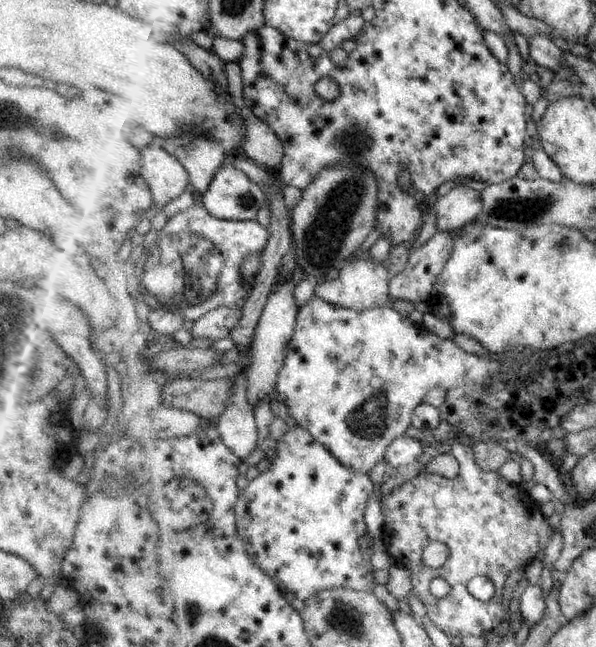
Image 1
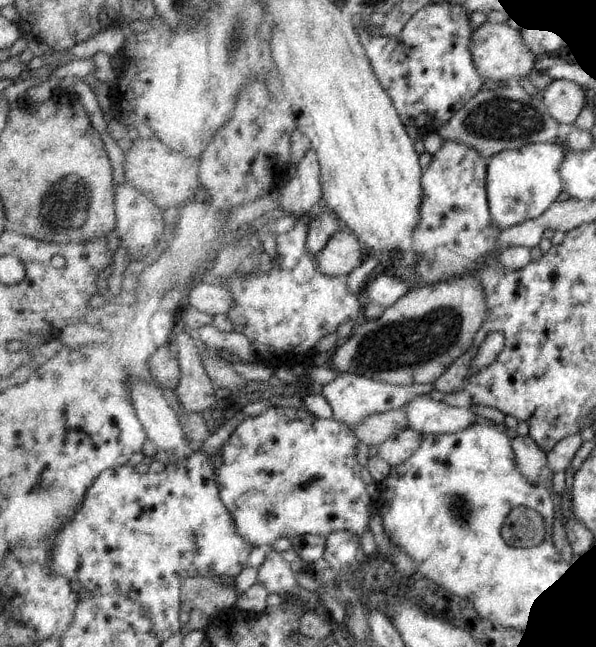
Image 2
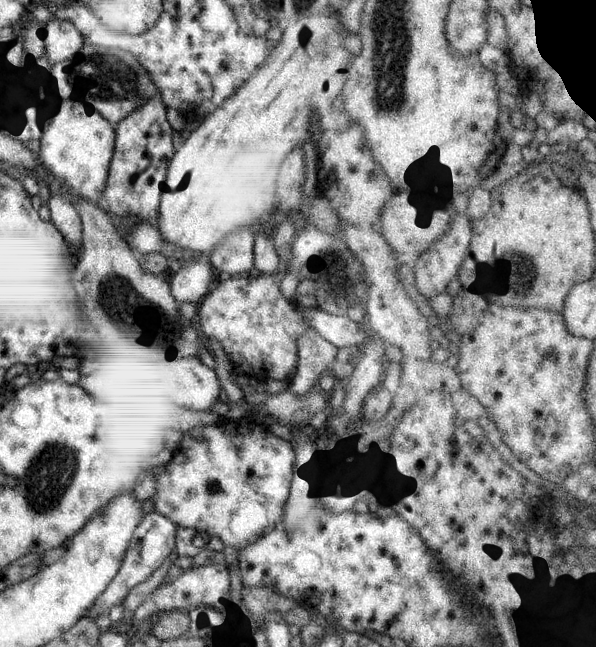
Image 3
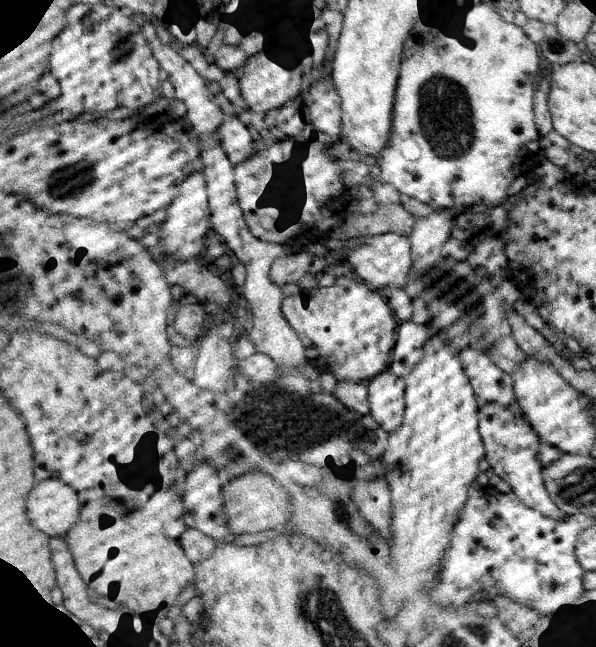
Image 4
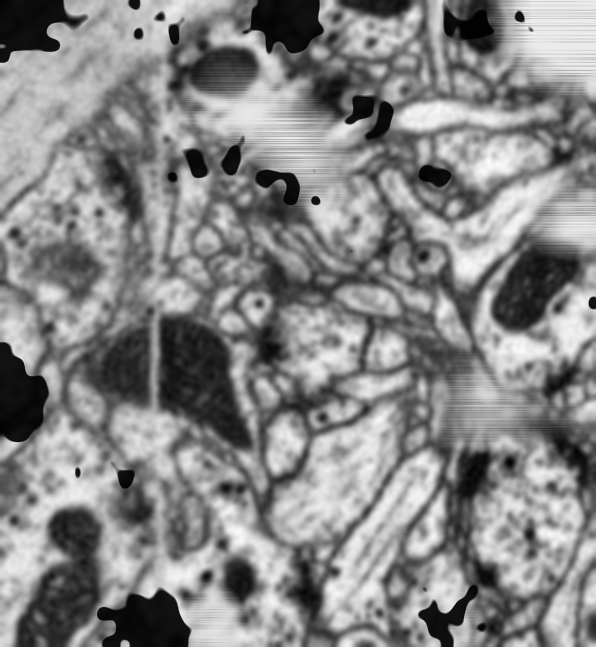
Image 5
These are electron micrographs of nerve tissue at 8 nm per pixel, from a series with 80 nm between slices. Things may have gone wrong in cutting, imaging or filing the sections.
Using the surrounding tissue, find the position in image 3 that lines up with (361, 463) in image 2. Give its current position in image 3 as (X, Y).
(161, 451)

